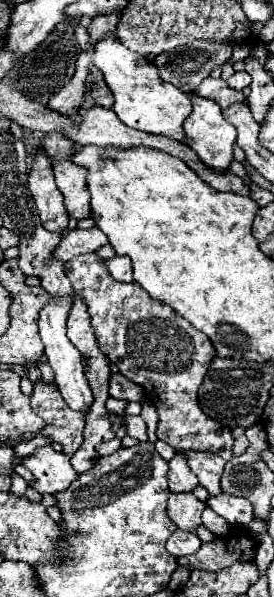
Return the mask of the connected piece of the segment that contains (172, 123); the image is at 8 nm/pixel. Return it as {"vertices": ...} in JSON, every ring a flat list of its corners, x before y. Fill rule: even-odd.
{"vertices":[[106,36,94,48,94,64,102,70,104,80,114,94,114,112,120,116,120,120,130,128,150,134,162,134,188,144,188,138,182,128,184,120,192,112,192,102,188,102,188,94,184,94,174,84,164,82,158,76,158,70,150,66,144,56,130,52,114,36]]}

